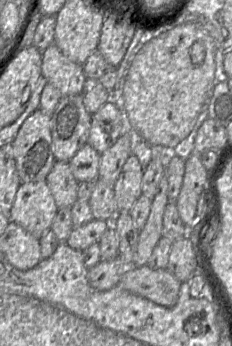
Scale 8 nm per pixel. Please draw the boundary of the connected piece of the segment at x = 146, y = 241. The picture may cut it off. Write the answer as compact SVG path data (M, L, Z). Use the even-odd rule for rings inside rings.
M165 169L165 175L160 181L158 192L152 200L147 222L139 232L138 246L133 266L141 267L147 265L153 249L162 238L163 215L165 207L169 203L167 189L168 179Z

